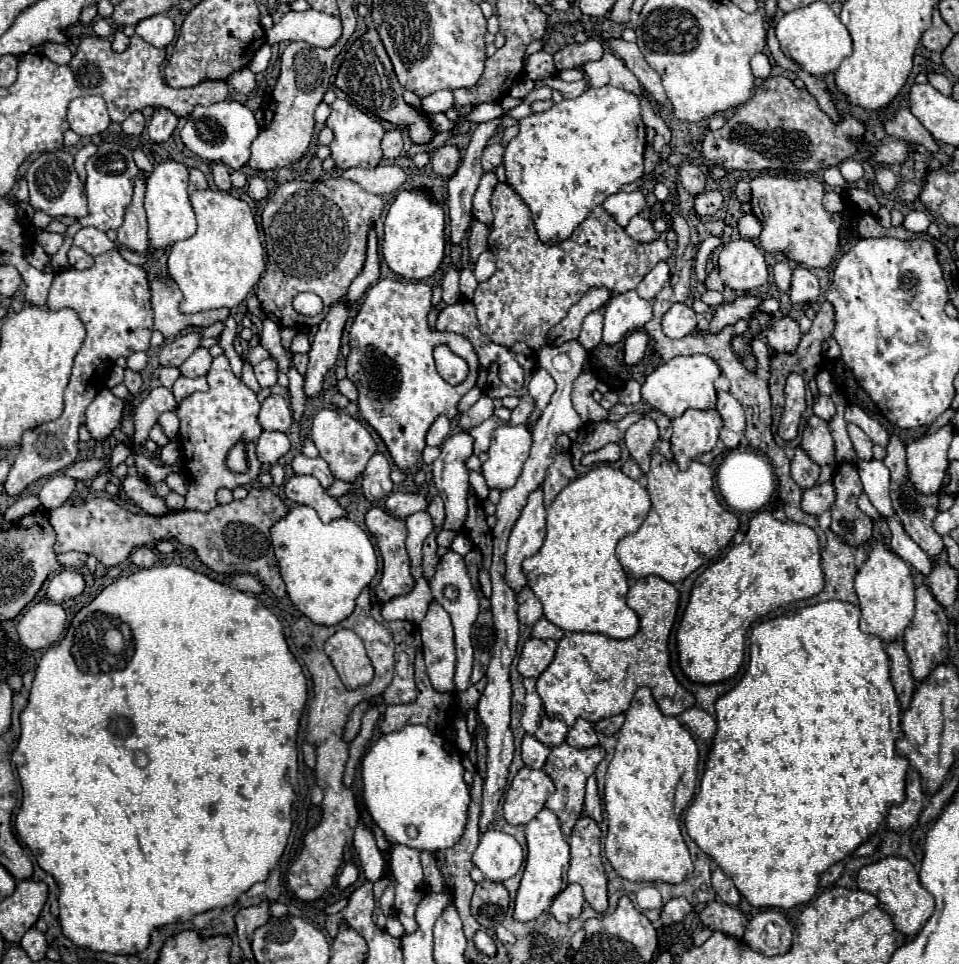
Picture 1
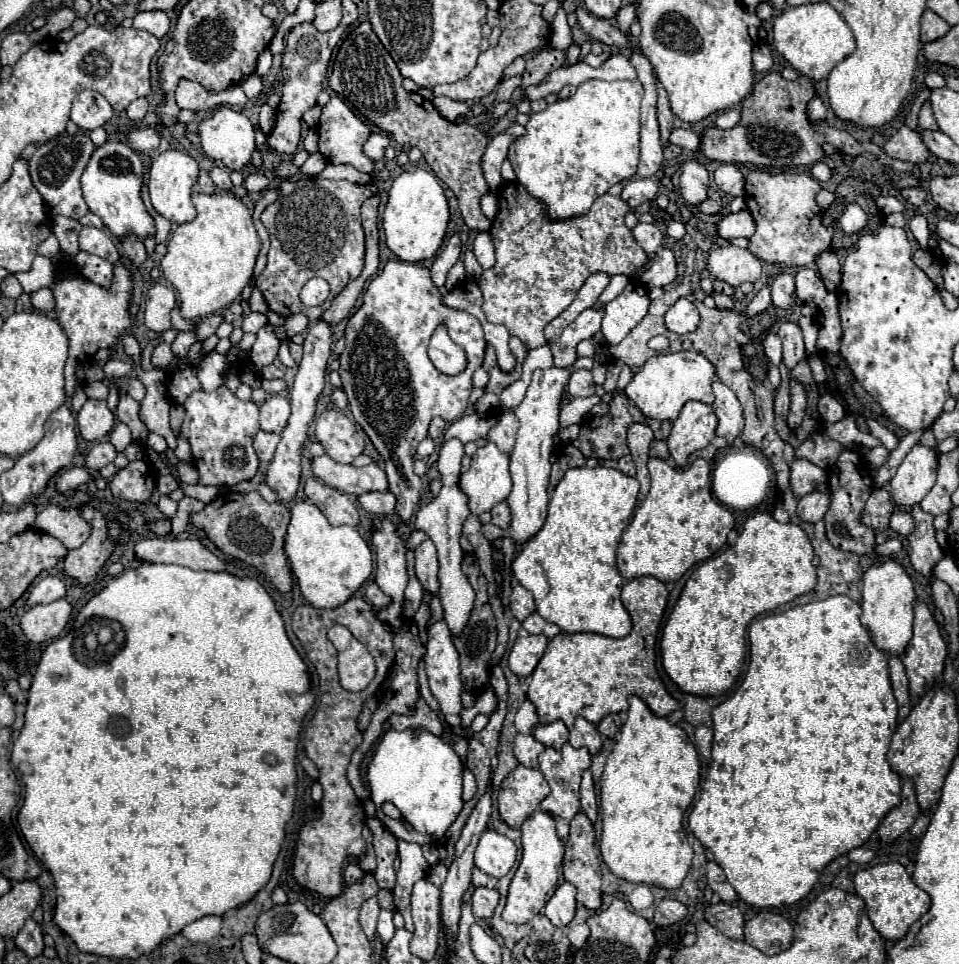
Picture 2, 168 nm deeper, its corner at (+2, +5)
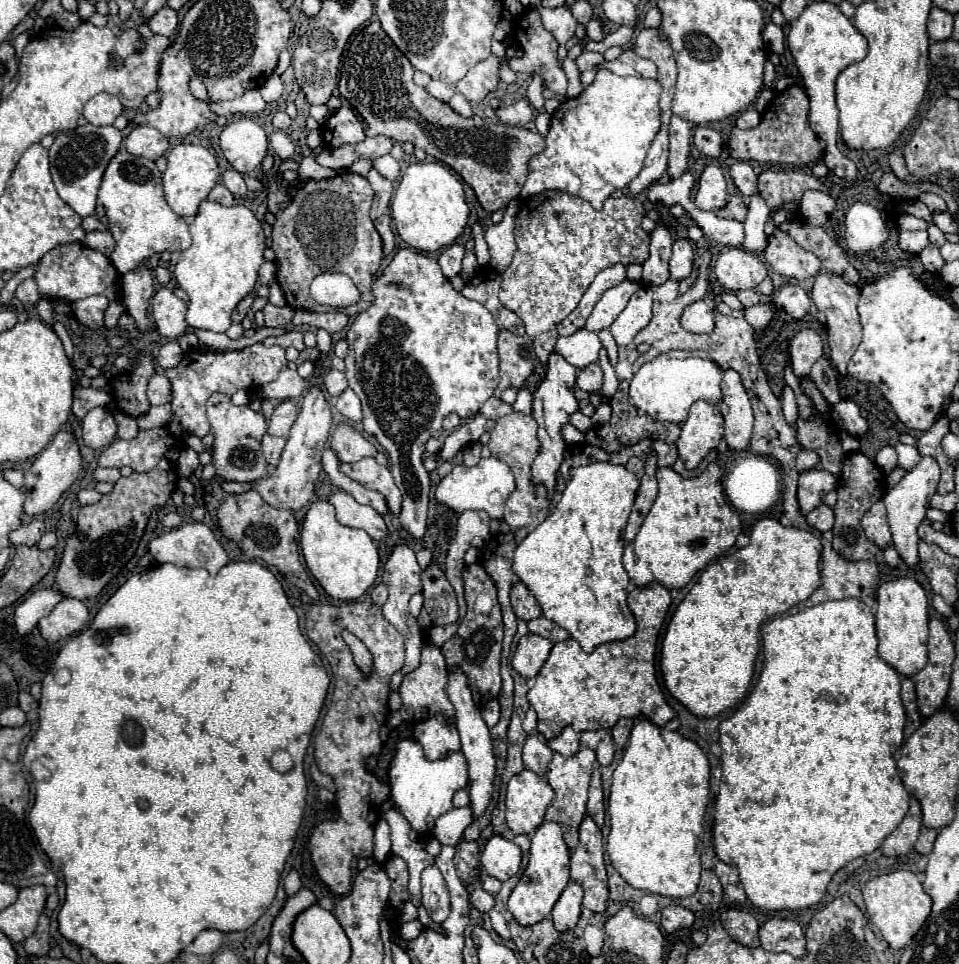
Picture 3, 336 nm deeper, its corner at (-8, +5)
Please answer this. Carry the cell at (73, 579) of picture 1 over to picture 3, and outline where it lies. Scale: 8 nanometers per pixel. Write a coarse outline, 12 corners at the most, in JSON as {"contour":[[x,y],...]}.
{"contour":[[51,589],[31,593],[15,613],[17,633],[31,631],[65,595]]}

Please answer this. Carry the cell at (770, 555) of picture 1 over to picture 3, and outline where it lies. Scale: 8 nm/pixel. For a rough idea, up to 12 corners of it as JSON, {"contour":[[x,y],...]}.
{"contour":[[767,517],[673,613],[661,671],[739,705],[761,625],[813,595],[821,541]]}

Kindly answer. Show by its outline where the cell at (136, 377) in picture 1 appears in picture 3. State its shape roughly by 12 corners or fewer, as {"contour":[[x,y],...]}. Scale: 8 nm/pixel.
{"contour":[[153,375],[147,385],[151,405],[171,401],[171,383],[165,375]]}

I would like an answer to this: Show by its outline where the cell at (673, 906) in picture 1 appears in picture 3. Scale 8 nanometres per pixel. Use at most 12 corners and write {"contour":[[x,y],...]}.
{"contour":[[669,905],[661,925],[667,933],[691,927],[695,915],[681,905]]}

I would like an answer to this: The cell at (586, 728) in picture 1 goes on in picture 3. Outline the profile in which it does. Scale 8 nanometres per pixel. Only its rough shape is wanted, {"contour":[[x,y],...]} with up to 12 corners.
{"contour":[[609,729],[583,731],[581,745],[597,753],[601,765],[609,765],[615,743]]}

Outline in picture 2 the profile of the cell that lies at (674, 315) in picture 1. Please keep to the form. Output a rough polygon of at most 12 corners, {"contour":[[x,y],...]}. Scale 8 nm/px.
{"contour":[[679,299],[667,313],[673,333],[691,333],[699,311],[689,299]]}

